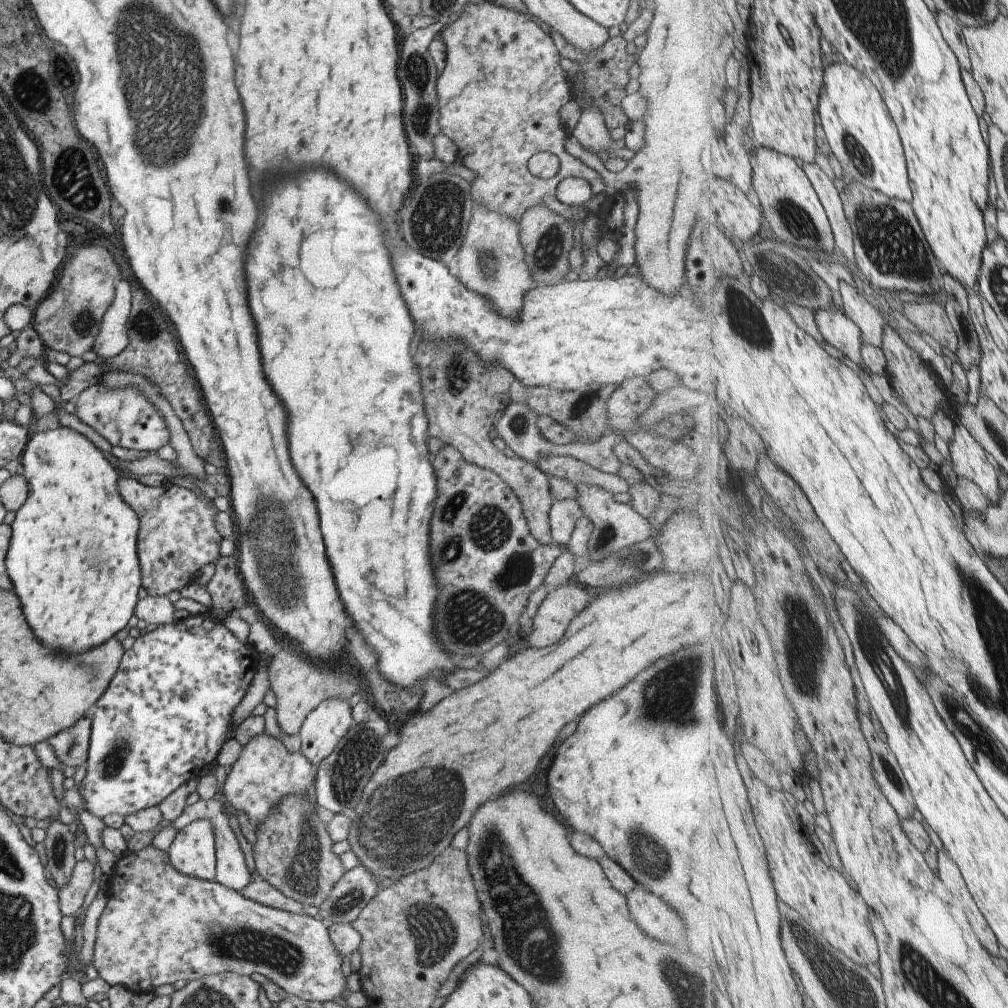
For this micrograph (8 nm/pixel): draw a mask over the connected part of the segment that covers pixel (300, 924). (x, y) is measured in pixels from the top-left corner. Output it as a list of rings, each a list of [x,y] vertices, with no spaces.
[[[151,844],[139,851],[130,851],[121,856],[112,870],[108,878],[107,884],[107,903],[100,916],[97,924],[97,935],[94,946],[93,963],[102,980],[111,984],[111,986],[124,986],[134,993],[153,992],[162,984],[174,984],[178,980],[190,982],[202,977],[222,974],[234,973],[240,976],[252,976],[258,972],[262,976],[266,976],[268,982],[272,981],[278,984],[282,990],[292,996],[296,1001],[306,1002],[314,1000],[316,1002],[330,1002],[347,996],[346,993],[346,976],[342,972],[342,956],[338,954],[338,948],[334,946],[334,942],[330,942],[330,934],[328,934],[328,926],[321,920],[310,915],[297,915],[288,911],[278,910],[252,902],[246,896],[238,894],[237,890],[226,888],[216,881],[200,880],[200,878],[192,878],[192,876],[184,876],[182,872],[174,870],[170,864],[169,854],[163,850],[154,848]]]

